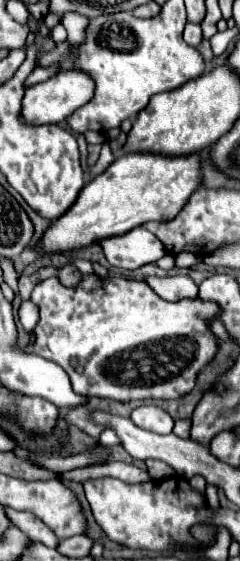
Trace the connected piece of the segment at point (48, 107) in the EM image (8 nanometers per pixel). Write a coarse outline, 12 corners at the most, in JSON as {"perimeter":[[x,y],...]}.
{"perimeter":[[82,71],[26,89],[26,125],[60,123],[94,93]]}

